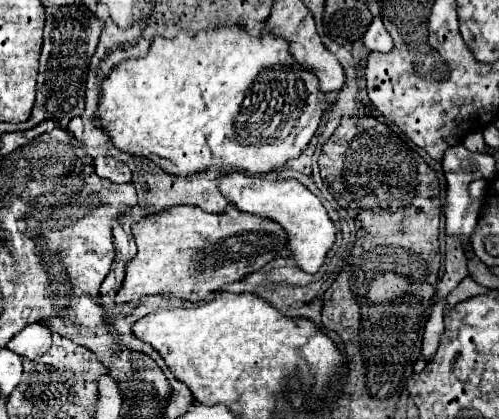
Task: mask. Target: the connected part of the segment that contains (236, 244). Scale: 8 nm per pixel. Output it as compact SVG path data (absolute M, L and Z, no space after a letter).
M173 206L157 216L149 216L133 224L133 236L137 244L137 256L125 268L125 280L115 294L115 302L135 302L145 294L203 300L209 292L215 292L225 284L237 282L247 274L261 270L271 260L283 254L289 256L287 232L281 228L281 224L275 224L271 218L261 218L247 212L231 218L229 214L209 214L195 206Z

